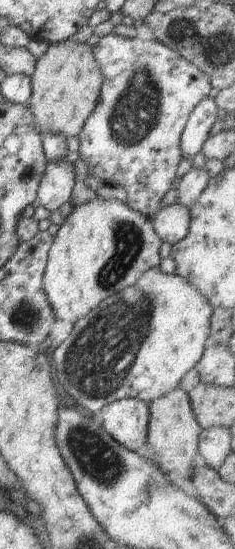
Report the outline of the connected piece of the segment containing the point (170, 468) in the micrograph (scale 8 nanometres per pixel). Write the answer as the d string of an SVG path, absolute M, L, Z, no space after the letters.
M175 388L163 397L148 404L150 419L147 444L153 450L158 469L164 473L178 473L186 480L195 473L195 456L199 454L199 435L203 429L199 426L191 411L188 393Z

